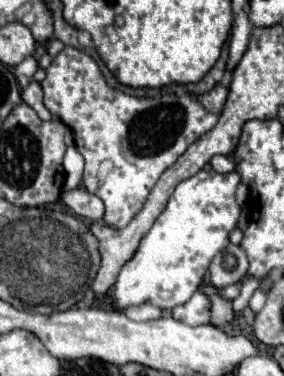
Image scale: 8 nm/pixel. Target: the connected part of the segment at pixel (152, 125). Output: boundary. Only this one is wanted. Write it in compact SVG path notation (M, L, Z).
M64 47L54 59L52 65L46 69L46 79L40 83L44 89L44 105L46 109L60 117L60 121L74 133L74 143L80 155L86 159L82 185L100 197L106 205L106 223L112 227L124 227L130 219L142 209L150 189L156 185L158 177L176 163L176 159L206 131L210 131L226 101L226 87L216 85L208 95L162 95L158 99L142 99L124 95L112 87L108 87L102 71L98 69L96 61L76 49Z

